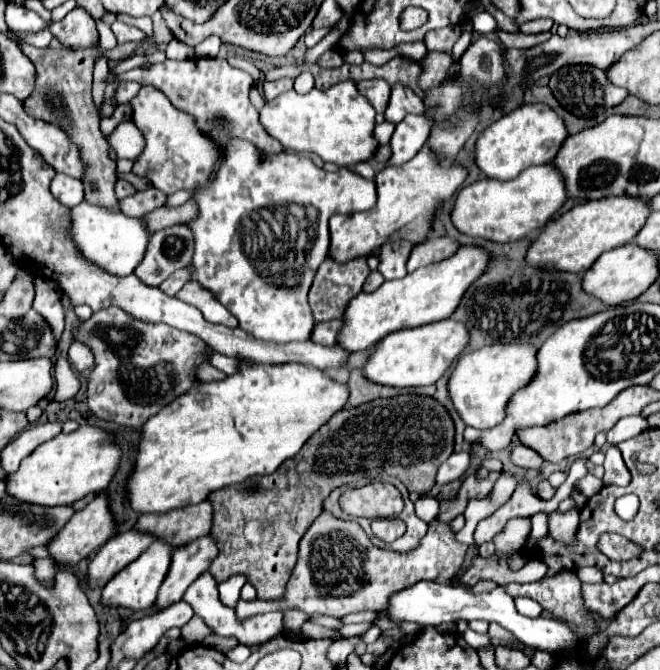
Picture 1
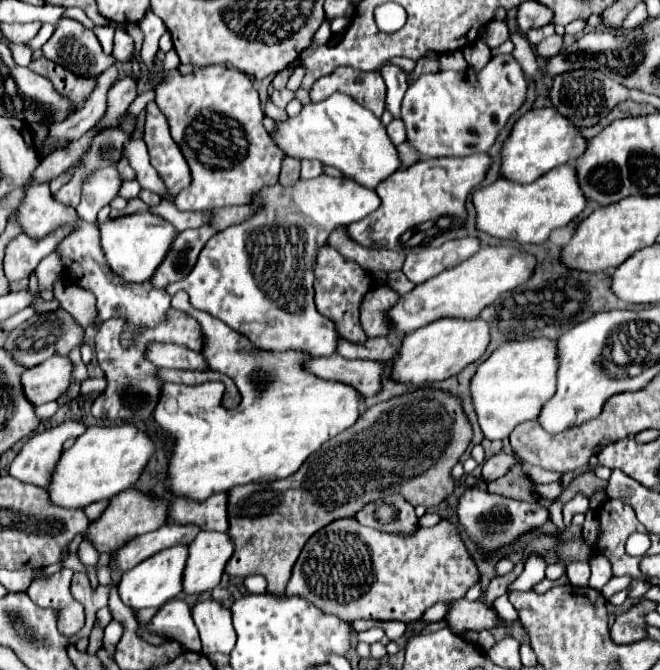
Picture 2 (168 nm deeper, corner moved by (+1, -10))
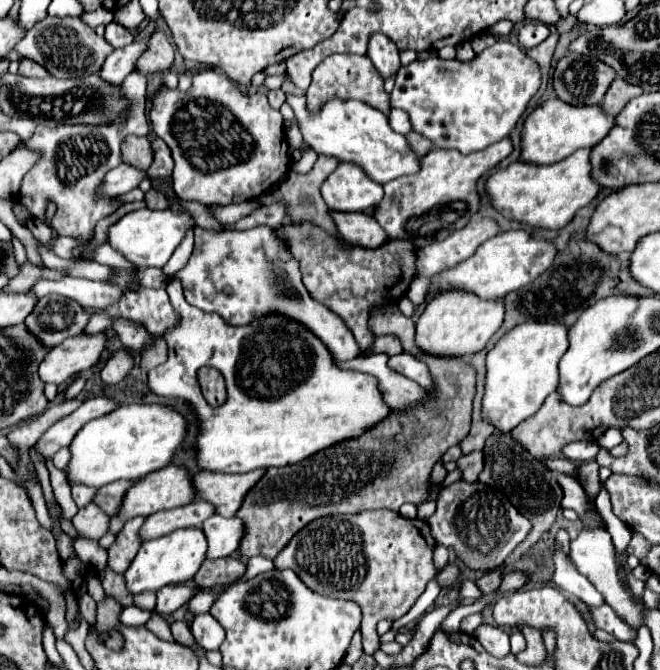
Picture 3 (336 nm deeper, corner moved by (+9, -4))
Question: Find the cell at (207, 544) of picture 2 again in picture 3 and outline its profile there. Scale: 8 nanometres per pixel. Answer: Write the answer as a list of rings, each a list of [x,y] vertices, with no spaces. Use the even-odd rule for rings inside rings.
[[[209,517],[201,525],[205,539],[207,539],[207,557],[209,559],[221,559],[229,557],[237,551],[239,541],[243,537],[243,525],[237,517],[225,519],[225,517]]]

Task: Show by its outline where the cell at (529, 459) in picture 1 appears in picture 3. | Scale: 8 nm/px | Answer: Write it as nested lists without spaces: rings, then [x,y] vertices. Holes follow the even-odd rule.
[[[473,451],[469,455],[463,455],[457,461],[457,465],[463,471],[463,481],[475,483],[477,475],[483,471],[483,451]]]

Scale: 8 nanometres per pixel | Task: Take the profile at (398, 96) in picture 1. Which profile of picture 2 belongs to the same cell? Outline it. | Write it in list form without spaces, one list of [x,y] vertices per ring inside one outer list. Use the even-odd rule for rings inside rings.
[[[385,65],[381,67],[381,75],[387,85],[387,111],[393,113],[395,119],[399,119],[401,111],[401,101],[407,91],[407,73],[395,65]]]

